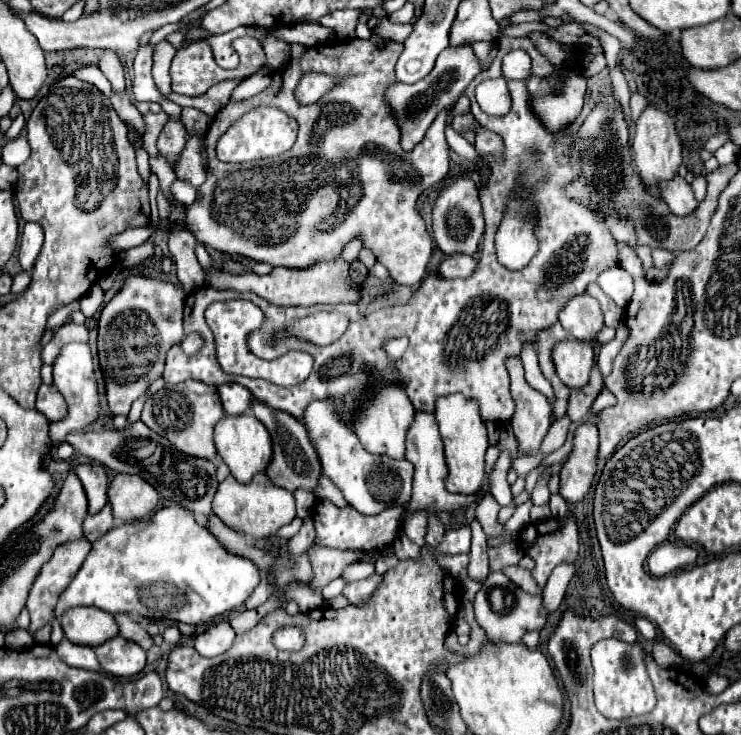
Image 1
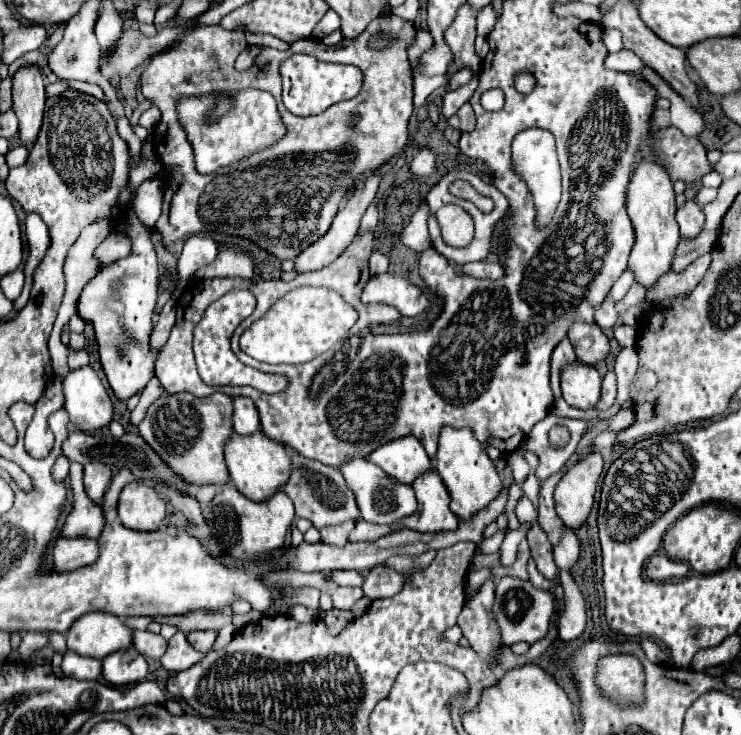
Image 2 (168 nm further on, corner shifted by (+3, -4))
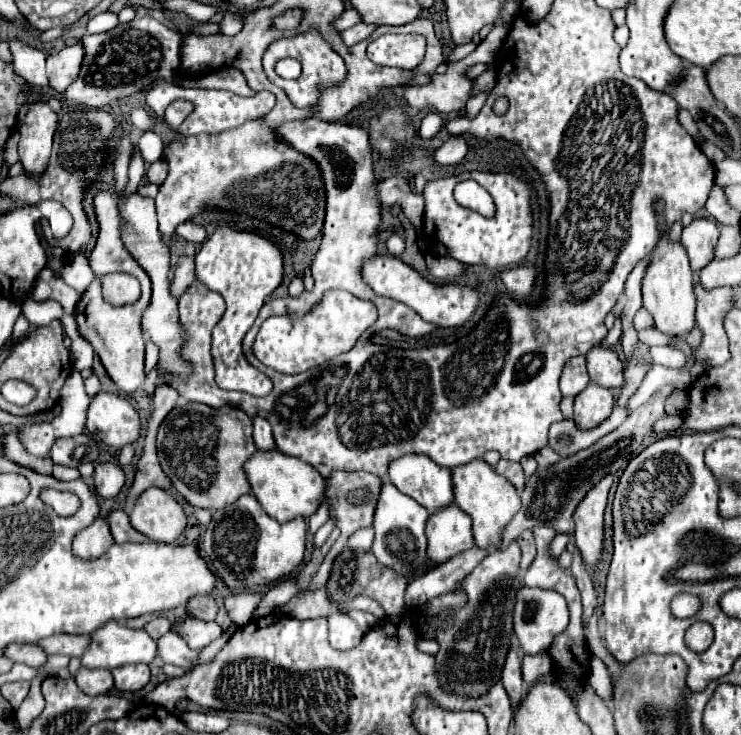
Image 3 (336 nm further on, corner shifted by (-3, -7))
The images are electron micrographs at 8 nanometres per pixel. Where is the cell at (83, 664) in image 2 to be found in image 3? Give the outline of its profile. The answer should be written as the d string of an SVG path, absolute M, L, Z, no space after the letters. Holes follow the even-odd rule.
M80 667L78 673L74 675L78 687L86 691L88 695L102 695L108 693L114 687L112 673L108 669L86 669Z

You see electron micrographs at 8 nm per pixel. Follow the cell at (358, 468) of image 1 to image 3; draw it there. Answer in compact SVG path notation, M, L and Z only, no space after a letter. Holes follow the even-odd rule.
M382 479L382 489L378 495L374 525L372 525L376 531L376 539L374 539L376 559L380 563L394 567L398 573L410 577L422 573L426 567L426 533L424 533L426 519L428 519L426 507L414 503L414 499L410 499L408 495L402 495L402 491L398 491L388 479Z

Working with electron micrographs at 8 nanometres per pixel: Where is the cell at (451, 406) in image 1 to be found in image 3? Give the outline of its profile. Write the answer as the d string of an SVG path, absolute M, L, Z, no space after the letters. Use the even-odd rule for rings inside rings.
M472 459L464 465L452 469L452 485L454 485L454 503L472 517L474 541L480 549L490 549L500 543L500 533L504 525L520 511L520 495L518 489L512 487L502 475L498 475L484 459Z

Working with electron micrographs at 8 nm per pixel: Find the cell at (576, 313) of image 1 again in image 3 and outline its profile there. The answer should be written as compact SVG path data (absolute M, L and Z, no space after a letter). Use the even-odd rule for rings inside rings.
M596 345L586 353L586 365L588 365L588 375L590 381L608 389L622 387L624 377L624 363L620 361L618 353L614 349Z

